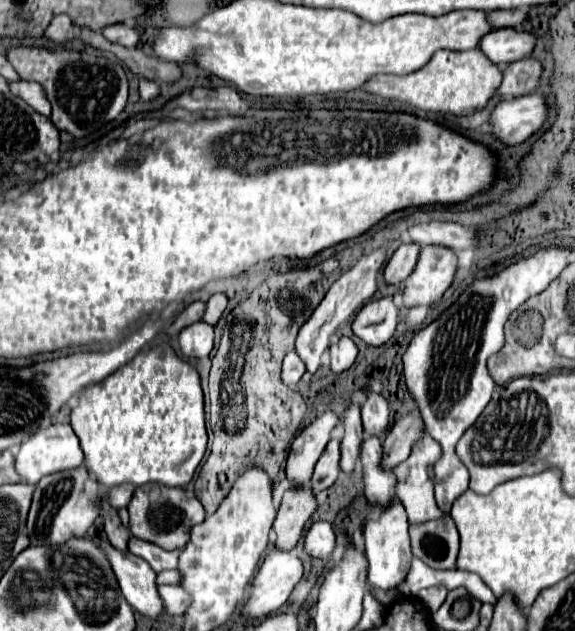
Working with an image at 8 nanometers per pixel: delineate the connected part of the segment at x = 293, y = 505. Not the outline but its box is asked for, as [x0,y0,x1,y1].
[273,489,315,551]

